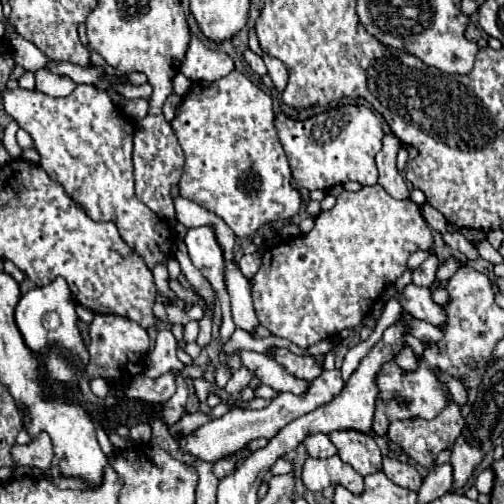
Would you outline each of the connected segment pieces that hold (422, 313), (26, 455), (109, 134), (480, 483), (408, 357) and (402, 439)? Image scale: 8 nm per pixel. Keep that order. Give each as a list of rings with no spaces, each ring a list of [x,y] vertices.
[[[409,284],[403,294],[399,296],[399,302],[403,306],[403,310],[411,312],[411,316],[429,322],[431,326],[437,328],[445,328],[447,324],[447,312],[441,304],[433,302],[431,298],[431,290],[429,288],[415,288],[415,284]]]
[[[47,434],[35,438],[25,446],[13,446],[13,456],[17,466],[35,466],[35,468],[49,468],[53,462],[53,448]]]
[[[79,84],[67,98],[51,98],[37,90],[5,90],[5,112],[33,138],[41,154],[39,166],[51,180],[63,184],[65,192],[97,222],[113,222],[127,246],[153,270],[171,258],[175,234],[149,206],[135,196],[133,182],[133,136],[135,124],[113,104],[107,92]]]
[[[485,468],[483,472],[479,472],[477,474],[477,484],[475,484],[479,494],[489,494],[491,488],[493,488],[493,480],[495,480],[495,476],[493,476],[491,468]]]
[[[405,346],[405,348],[395,356],[395,362],[397,362],[397,366],[399,366],[403,372],[415,372],[415,370],[419,368],[417,354],[413,352],[411,346]]]
[[[447,392],[447,406],[433,420],[425,420],[421,416],[413,416],[413,418],[407,418],[407,420],[393,420],[393,422],[389,422],[387,436],[395,444],[399,444],[405,450],[405,454],[409,454],[417,464],[429,468],[429,466],[433,466],[435,456],[441,450],[447,450],[459,438],[461,430],[465,428],[465,418],[461,414],[461,408],[463,406],[457,404],[453,400],[453,396]]]

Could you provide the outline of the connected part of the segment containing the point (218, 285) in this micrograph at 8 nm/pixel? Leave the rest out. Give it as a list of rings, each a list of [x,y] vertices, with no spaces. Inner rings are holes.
[[[191,228],[183,238],[183,242],[187,244],[187,252],[193,266],[201,270],[201,274],[211,282],[211,286],[217,292],[219,306],[223,310],[221,340],[219,340],[219,346],[223,348],[235,332],[235,324],[231,320],[231,310],[229,310],[229,296],[223,284],[223,252],[215,242],[215,234],[211,232],[211,228]]]

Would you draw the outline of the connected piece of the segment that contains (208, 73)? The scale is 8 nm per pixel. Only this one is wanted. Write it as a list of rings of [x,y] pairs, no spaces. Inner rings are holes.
[[[191,32],[191,42],[189,42],[189,50],[185,54],[185,60],[181,64],[181,72],[193,82],[219,80],[221,76],[229,74],[235,68],[233,60],[223,54],[225,54],[223,50],[207,48],[197,38],[197,34]]]

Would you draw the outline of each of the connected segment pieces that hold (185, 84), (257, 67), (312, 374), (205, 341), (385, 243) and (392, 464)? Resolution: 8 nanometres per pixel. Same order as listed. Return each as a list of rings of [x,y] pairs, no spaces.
[[[183,74],[174,76],[172,84],[174,86],[174,92],[181,97],[185,96],[189,92],[189,88],[191,88],[191,82]]]
[[[247,50],[247,52],[245,52],[245,60],[247,60],[247,64],[251,66],[251,70],[253,70],[253,72],[257,72],[259,76],[265,76],[265,74],[267,74],[267,68],[265,68],[265,64],[263,64],[261,56],[257,56],[255,52]]]
[[[277,348],[275,352],[275,360],[279,364],[285,366],[287,372],[291,372],[293,376],[299,376],[307,382],[315,380],[321,372],[323,372],[323,354],[317,354],[317,356],[297,356],[293,352],[289,352],[287,348]]]
[[[203,316],[203,318],[199,320],[199,324],[201,324],[201,330],[199,330],[197,344],[199,344],[201,348],[205,348],[205,346],[209,346],[209,342],[211,342],[211,320],[209,320],[207,316]]]
[[[365,186],[359,192],[341,192],[335,208],[321,212],[315,218],[315,228],[287,244],[277,244],[263,252],[263,262],[257,274],[249,280],[253,306],[259,322],[273,334],[291,340],[299,348],[307,348],[321,340],[355,328],[369,314],[379,294],[389,288],[407,268],[413,252],[435,252],[431,228],[423,220],[419,208],[411,200],[395,200],[383,192],[383,186]]]
[[[383,457],[383,472],[395,484],[399,484],[403,488],[409,488],[413,492],[417,492],[419,486],[421,486],[419,472],[413,466],[409,466],[405,462],[399,462],[395,458]]]

